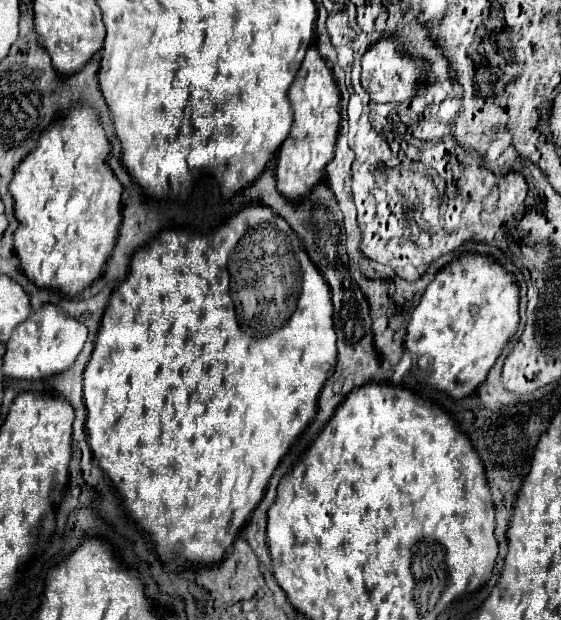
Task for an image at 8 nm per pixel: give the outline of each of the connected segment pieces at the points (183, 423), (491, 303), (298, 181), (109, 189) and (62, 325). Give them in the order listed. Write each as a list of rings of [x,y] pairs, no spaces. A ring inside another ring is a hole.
[[[253,204],[231,216],[213,234],[211,242],[207,236],[195,236],[181,230],[161,232],[149,246],[137,250],[131,258],[131,272],[125,282],[111,294],[109,306],[97,332],[93,356],[83,374],[85,406],[87,406],[87,432],[89,446],[95,454],[99,468],[111,478],[113,486],[121,494],[126,514],[153,542],[153,550],[163,560],[167,572],[179,572],[187,566],[217,564],[227,554],[227,548],[237,538],[239,530],[249,520],[251,512],[261,502],[265,488],[287,454],[297,436],[309,426],[317,412],[317,396],[335,368],[335,330],[333,330],[333,304],[331,290],[311,264],[307,252],[299,244],[295,230],[269,208]]]
[[[465,254],[447,266],[443,266],[433,282],[427,286],[421,302],[411,310],[407,322],[405,348],[411,354],[411,372],[421,382],[427,382],[439,392],[449,394],[453,400],[471,396],[479,384],[487,378],[487,372],[499,358],[507,340],[519,324],[519,288],[513,274],[505,272],[503,266],[487,256]]]
[[[313,46],[295,74],[289,88],[289,100],[295,110],[295,120],[289,136],[281,144],[277,162],[277,190],[287,200],[305,198],[319,182],[325,180],[325,166],[335,156],[335,142],[341,126],[341,94],[335,84],[333,72],[321,58],[319,50]]]
[[[83,108],[83,112],[71,112],[71,116],[63,116],[63,120],[57,120],[55,124],[51,124],[51,128],[47,128],[43,136],[39,138],[39,146],[35,148],[35,152],[31,152],[23,160],[23,164],[15,170],[15,176],[9,184],[9,190],[15,198],[15,216],[19,220],[19,228],[15,232],[15,254],[27,278],[39,288],[51,288],[51,290],[61,290],[67,296],[79,296],[79,292],[83,292],[87,286],[91,286],[101,276],[103,266],[111,258],[117,236],[119,236],[119,224],[121,224],[121,184],[113,176],[113,172],[103,166],[103,160],[107,158],[107,154],[109,154],[109,140],[99,124],[99,118],[95,116],[95,112],[87,112],[87,108]]]
[[[43,306],[39,312],[31,314],[19,328],[15,328],[15,336],[11,336],[11,344],[7,344],[3,376],[5,380],[43,380],[55,374],[65,372],[73,366],[83,344],[87,340],[87,328],[65,316],[55,306]]]

